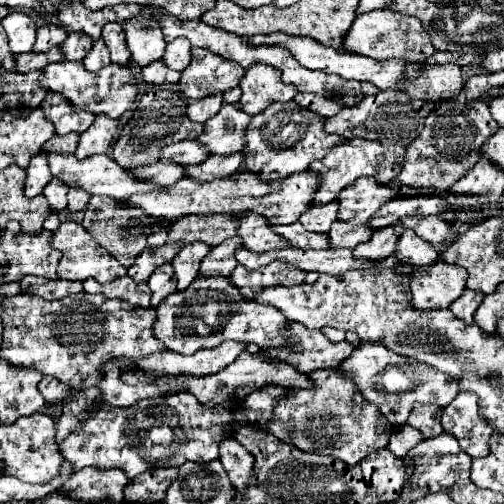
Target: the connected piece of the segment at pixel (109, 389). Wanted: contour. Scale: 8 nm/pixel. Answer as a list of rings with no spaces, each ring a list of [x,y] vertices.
[[[106,364],[106,374],[102,380],[102,398],[106,404],[110,406],[132,406],[134,402],[142,400],[142,398],[154,398],[154,396],[162,396],[168,394],[166,390],[160,390],[160,386],[128,386],[118,378],[118,366],[114,364]]]

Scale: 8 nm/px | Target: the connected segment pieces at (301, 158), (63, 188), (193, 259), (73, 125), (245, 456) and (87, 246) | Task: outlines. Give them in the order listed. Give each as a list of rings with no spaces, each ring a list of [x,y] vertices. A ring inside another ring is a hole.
[[[294,100],[272,102],[262,114],[252,116],[250,130],[246,130],[246,162],[238,172],[258,172],[262,180],[278,180],[294,172],[306,170],[314,160],[320,160],[334,146],[342,144],[344,138],[338,134],[324,132],[326,120],[316,112],[302,108]]]
[[[52,178],[52,180],[48,182],[48,186],[44,188],[42,194],[46,196],[46,200],[48,200],[48,204],[50,204],[50,208],[52,208],[54,212],[60,212],[60,210],[66,208],[68,186],[62,184],[58,178]]]
[[[194,242],[194,244],[182,246],[182,250],[174,256],[172,266],[174,266],[176,278],[178,278],[178,290],[186,290],[190,286],[190,282],[198,276],[200,262],[208,250],[210,250],[210,246],[206,242]]]
[[[50,92],[40,106],[44,108],[46,118],[50,118],[50,122],[56,126],[56,134],[60,136],[72,130],[84,132],[94,120],[94,114],[90,114],[90,110],[76,110],[70,100],[62,98],[62,94]]]
[[[226,438],[226,440],[222,440],[218,458],[220,458],[224,470],[228,472],[230,480],[234,482],[238,496],[244,496],[246,484],[254,472],[254,456],[242,444],[238,444],[234,438]]]
[[[62,220],[60,228],[54,232],[52,246],[62,252],[58,274],[64,280],[86,280],[90,276],[90,278],[96,278],[100,284],[106,284],[126,274],[126,268],[106,248],[98,246],[94,236],[84,226],[76,224],[74,220]]]

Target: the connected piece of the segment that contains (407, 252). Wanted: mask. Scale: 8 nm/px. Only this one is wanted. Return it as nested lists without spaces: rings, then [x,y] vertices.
[[[404,230],[404,234],[398,240],[398,250],[394,254],[402,262],[414,264],[418,268],[434,264],[434,260],[438,260],[438,252],[434,250],[434,246],[430,246],[430,242],[418,238],[418,234],[414,234],[414,230]]]

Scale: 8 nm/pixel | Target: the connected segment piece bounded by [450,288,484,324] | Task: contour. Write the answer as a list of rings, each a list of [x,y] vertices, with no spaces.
[[[466,288],[462,298],[458,298],[454,302],[454,306],[450,306],[450,310],[454,312],[454,316],[458,316],[466,324],[470,324],[470,322],[474,322],[474,314],[478,310],[478,304],[482,304],[482,298],[484,298],[482,292],[474,292],[474,290]]]

